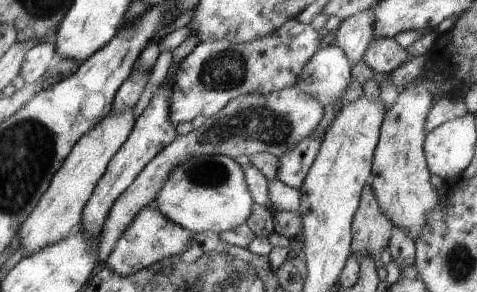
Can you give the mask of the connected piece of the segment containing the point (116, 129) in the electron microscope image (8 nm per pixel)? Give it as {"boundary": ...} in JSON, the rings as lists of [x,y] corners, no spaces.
{"boundary":[[[127,108],[120,112],[111,112],[104,117],[94,128],[91,128],[85,136],[74,145],[70,155],[70,161],[58,169],[58,177],[54,177],[54,185],[49,185],[50,193],[38,201],[38,209],[34,209],[34,217],[22,225],[22,233],[19,234],[21,247],[25,257],[38,252],[53,242],[60,242],[77,232],[84,216],[85,206],[91,197],[101,178],[108,171],[113,157],[121,150],[131,133],[133,132],[136,117],[133,109]]]}

